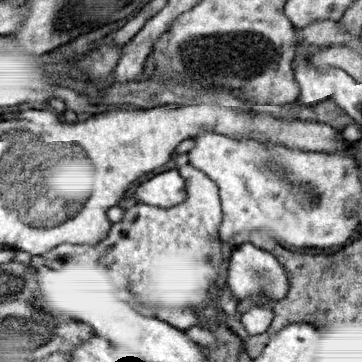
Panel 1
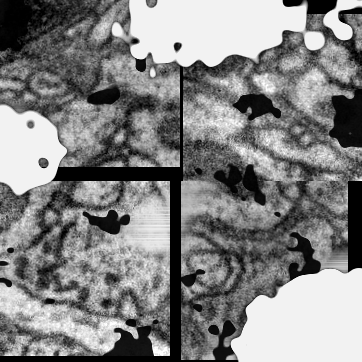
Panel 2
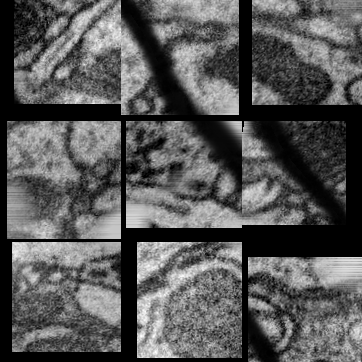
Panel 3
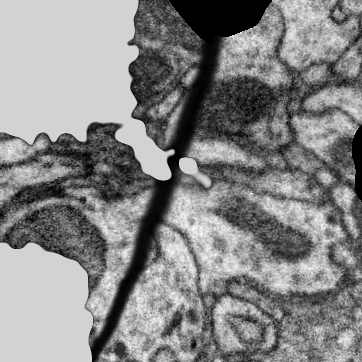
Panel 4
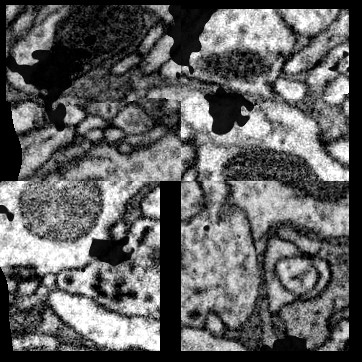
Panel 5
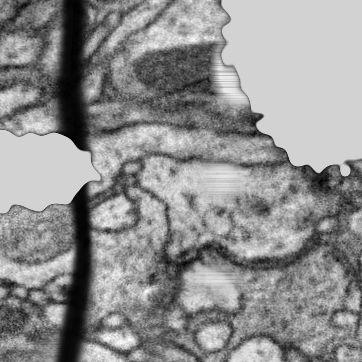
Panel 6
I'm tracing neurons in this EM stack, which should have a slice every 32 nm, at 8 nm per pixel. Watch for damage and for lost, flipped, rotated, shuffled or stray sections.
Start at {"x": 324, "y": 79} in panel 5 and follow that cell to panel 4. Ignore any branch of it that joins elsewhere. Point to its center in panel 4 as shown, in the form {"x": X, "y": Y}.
{"x": 352, "y": 98}

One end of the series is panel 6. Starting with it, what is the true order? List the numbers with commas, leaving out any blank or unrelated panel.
6, 1, 4, 3, 2, 5

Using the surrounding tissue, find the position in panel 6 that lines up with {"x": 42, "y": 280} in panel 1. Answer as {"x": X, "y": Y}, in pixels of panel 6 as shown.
{"x": 43, "y": 313}

